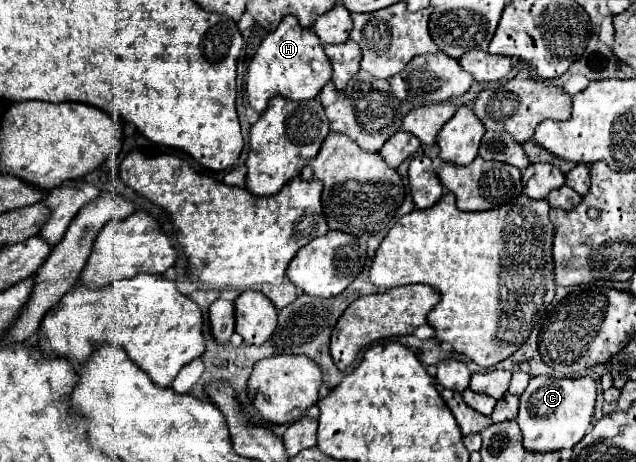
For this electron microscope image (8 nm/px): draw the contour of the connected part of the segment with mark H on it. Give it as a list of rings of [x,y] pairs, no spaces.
[[[285,16],[277,30],[265,36],[249,64],[245,84],[249,106],[263,114],[273,96],[283,96],[289,100],[313,100],[331,80],[331,72],[331,62],[327,60],[323,44],[315,32],[311,28],[299,26],[293,16]]]

